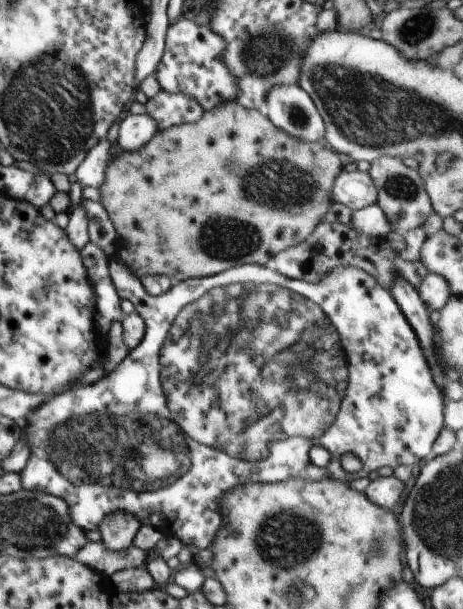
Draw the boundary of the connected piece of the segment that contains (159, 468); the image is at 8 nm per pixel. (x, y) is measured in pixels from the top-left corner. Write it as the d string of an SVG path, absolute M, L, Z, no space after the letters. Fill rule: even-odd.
M111 262L108 270L119 297L122 300L129 300L134 305L135 312L146 323L142 342L135 349L130 350L124 361L121 361L107 376L101 377L93 384L77 384L75 390L67 390L37 406L36 410L26 417L26 424L22 428L23 437L30 447L30 458L23 471L19 473L22 489L61 498L69 505L70 518L84 532L97 530L106 515L119 510L131 512L142 525L149 524L167 538L173 536L181 540L185 546L192 546L197 550L205 549L210 547L223 523L220 514L222 497L226 491L233 490L235 486L249 482L280 482L290 477L320 480L327 476L349 485L352 481L367 477L371 471L377 471L381 467L420 465L423 458L429 458L433 444L444 426L443 393L434 382L430 365L423 355L424 351L416 333L398 303L389 291L379 285L377 280L366 271L353 266L337 266L324 275L319 285L311 285L305 280L284 276L278 271L271 271L269 267L261 267L259 264L240 265L214 276L188 279L173 284L169 291L152 296L145 291L142 281L125 264ZM315 445L324 447L330 453L331 463L325 468L318 468L309 458L309 451ZM344 453L353 453L359 457L364 465L363 468L356 473L343 470L340 457Z

